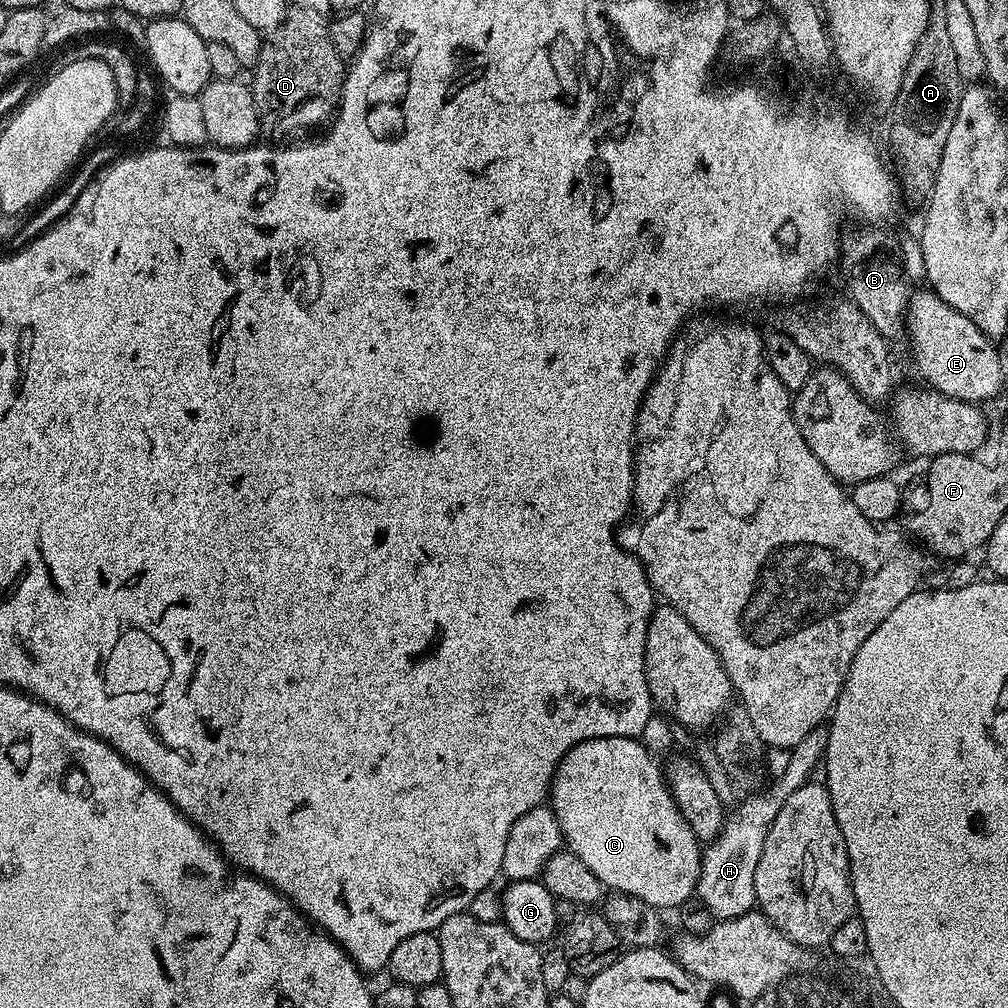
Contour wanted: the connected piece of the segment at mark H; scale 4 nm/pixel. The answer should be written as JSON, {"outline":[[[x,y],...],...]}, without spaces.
{"outline":[[[820,725],[810,732],[807,736],[798,742],[798,746],[792,748],[788,760],[787,769],[784,774],[775,777],[767,785],[768,791],[765,790],[747,795],[731,811],[731,814],[725,819],[724,826],[718,835],[718,839],[713,840],[703,849],[700,857],[700,883],[696,885],[696,896],[710,910],[710,914],[717,921],[738,918],[742,914],[753,911],[757,907],[756,891],[754,890],[754,870],[758,866],[758,858],[762,858],[762,846],[766,842],[766,834],[769,833],[770,826],[778,816],[779,810],[786,804],[794,791],[800,789],[802,785],[809,783],[813,777],[812,772],[821,765],[825,754],[826,746],[829,742],[829,732],[825,725]]]}

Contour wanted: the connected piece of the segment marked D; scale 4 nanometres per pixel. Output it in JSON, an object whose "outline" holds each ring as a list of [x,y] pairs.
{"outline":[[[293,7],[291,11],[287,13],[284,20],[281,21],[272,31],[267,33],[266,39],[261,43],[260,53],[256,56],[256,62],[251,69],[252,80],[250,79],[250,87],[254,94],[254,102],[257,104],[260,110],[263,123],[272,127],[272,132],[276,136],[292,136],[288,138],[300,138],[303,132],[308,132],[311,128],[316,128],[319,124],[327,125],[329,121],[335,117],[337,107],[340,103],[340,92],[344,88],[344,73],[346,71],[345,61],[341,60],[338,50],[334,50],[334,42],[332,36],[328,33],[329,21],[325,19],[321,13],[314,12],[312,10],[306,10],[305,8]]]}

